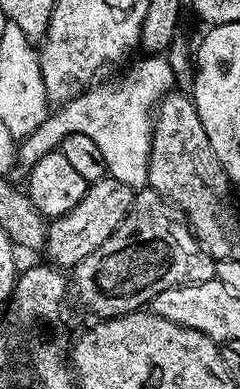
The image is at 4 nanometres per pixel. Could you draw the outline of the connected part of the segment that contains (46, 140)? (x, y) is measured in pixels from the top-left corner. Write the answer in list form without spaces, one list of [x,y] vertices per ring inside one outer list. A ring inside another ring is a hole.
[[[144,56],[141,57],[141,62],[136,62],[132,67],[129,68],[128,71],[125,72],[124,75],[121,76],[117,82],[104,82],[101,86],[93,85],[91,88],[93,90],[88,90],[83,94],[83,92],[77,93],[75,96],[67,99],[63,103],[64,106],[61,110],[53,109],[51,113],[49,113],[48,117],[43,120],[42,124],[39,124],[38,128],[35,128],[34,132],[30,132],[27,138],[23,139],[19,143],[17,152],[16,152],[16,161],[18,163],[19,169],[21,171],[27,172],[31,170],[34,164],[38,164],[38,160],[42,160],[42,156],[46,156],[50,152],[54,152],[55,150],[59,150],[60,142],[62,140],[66,140],[66,136],[70,136],[71,134],[81,134],[82,136],[90,136],[90,140],[94,140],[94,144],[96,147],[102,151],[102,157],[106,159],[106,168],[108,169],[107,177],[113,178],[114,180],[118,180],[122,184],[126,184],[131,188],[134,192],[137,190],[145,189],[148,186],[148,169],[150,168],[150,148],[152,147],[152,120],[156,113],[157,106],[160,105],[160,101],[164,99],[164,97],[169,94],[169,92],[173,89],[172,86],[176,82],[176,74],[172,71],[172,66],[167,62],[167,57],[164,56]]]

